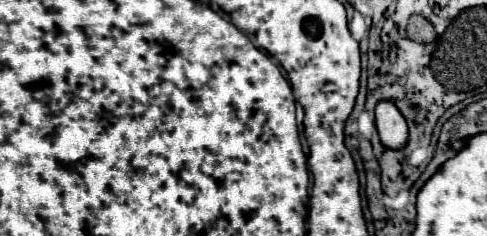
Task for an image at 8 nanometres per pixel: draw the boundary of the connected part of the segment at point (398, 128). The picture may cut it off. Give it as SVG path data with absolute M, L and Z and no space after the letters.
M381 101L375 109L375 125L379 139L387 149L403 149L407 145L407 123L391 101Z

